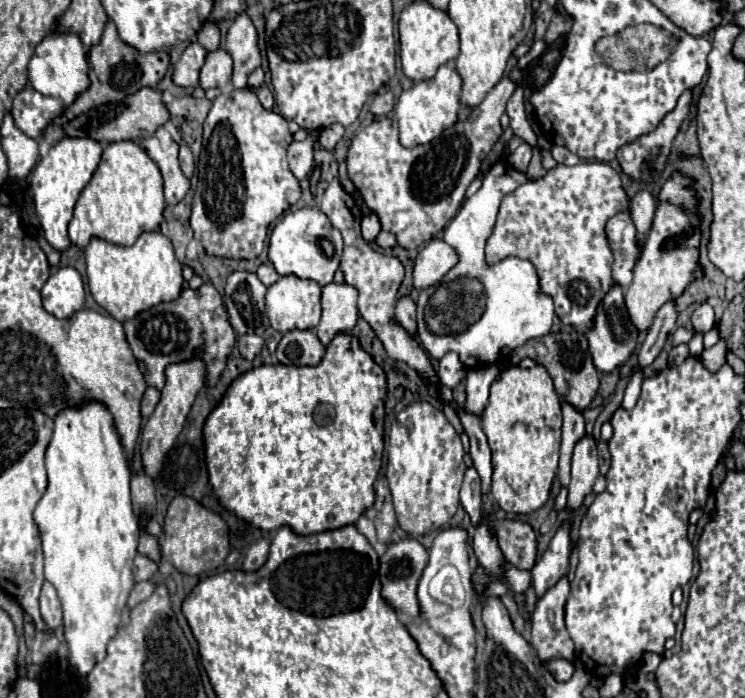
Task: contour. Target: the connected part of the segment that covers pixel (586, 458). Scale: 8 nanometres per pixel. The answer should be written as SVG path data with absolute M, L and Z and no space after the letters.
M583 436L573 452L571 464L571 484L567 486L567 510L575 512L581 508L587 494L593 492L593 484L599 476L599 460L597 460L597 444L591 436Z

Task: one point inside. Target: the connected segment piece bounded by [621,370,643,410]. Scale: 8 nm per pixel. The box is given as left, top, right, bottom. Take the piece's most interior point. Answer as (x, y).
(633, 390)

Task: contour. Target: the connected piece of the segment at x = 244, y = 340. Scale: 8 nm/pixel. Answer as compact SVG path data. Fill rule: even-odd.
M257 334L239 336L236 343L239 352L241 352L241 356L247 358L247 360L253 360L261 352L263 344L265 344L265 340L261 336L257 336Z

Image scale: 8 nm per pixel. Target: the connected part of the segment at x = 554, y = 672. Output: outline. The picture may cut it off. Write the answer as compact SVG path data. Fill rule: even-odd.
M551 660L547 662L547 670L557 682L567 682L573 676L573 664L567 660Z

